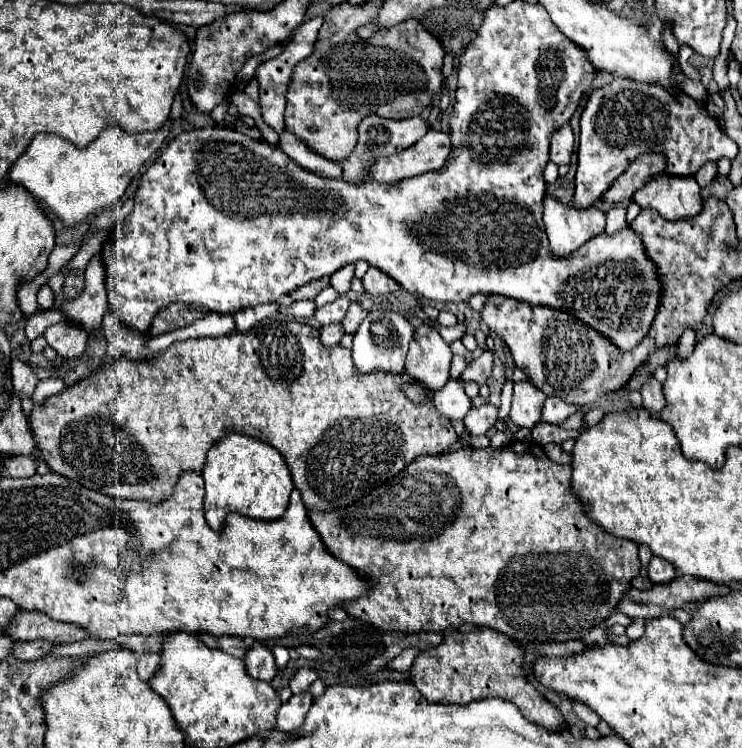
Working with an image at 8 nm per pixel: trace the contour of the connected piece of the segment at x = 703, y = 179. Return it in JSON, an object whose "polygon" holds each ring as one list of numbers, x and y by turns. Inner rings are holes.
{"polygon":[[706,163,706,165,704,165,702,169,698,169,698,173,694,175,694,179,698,181,700,187,708,187,714,177,716,177,716,163]]}

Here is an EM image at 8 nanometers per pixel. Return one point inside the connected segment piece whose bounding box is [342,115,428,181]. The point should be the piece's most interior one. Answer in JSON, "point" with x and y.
{"point":[378,136]}

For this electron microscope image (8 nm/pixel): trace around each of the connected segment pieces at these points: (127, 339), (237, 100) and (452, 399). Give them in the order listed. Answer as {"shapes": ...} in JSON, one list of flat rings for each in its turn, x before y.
{"shapes":[[[106,309,104,313,104,329,108,335,108,357,106,361,112,363,118,357,130,357,130,359,140,359,146,355,146,347,144,347,144,337,138,335,132,329,124,329,124,325,116,319,116,315]],[[236,93,236,95,232,97,232,103,238,107,238,113,240,113,240,115,250,115,250,117,256,121,256,127,258,127,262,133,268,133,268,135,266,135,266,141,276,143,278,135,264,123,262,113,260,113,260,103,252,101,246,93]],[[450,379,440,391,434,393,434,405,440,415,448,419,462,421,468,409,472,407,470,399,464,393,464,385,458,379]]]}

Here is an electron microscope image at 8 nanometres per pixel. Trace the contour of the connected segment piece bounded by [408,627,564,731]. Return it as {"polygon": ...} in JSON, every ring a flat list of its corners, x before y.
{"polygon":[[472,627,464,633,454,631,448,633,448,641,442,641,442,645,422,649,408,671,408,681,416,685,430,703,464,705,474,699,500,697,514,703,528,721,540,727,558,731,564,725,558,709,526,681,526,673,522,671,522,649,508,635,488,627]]}

